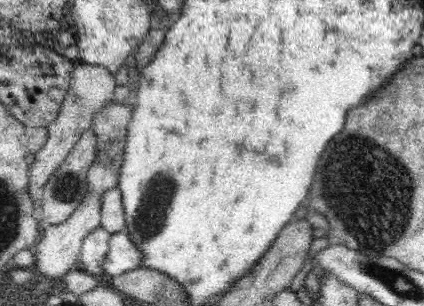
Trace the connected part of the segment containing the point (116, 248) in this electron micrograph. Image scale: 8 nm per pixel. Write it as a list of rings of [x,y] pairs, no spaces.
[[[125,231],[110,234],[109,251],[98,263],[99,274],[113,277],[138,268],[141,256],[133,247]]]

